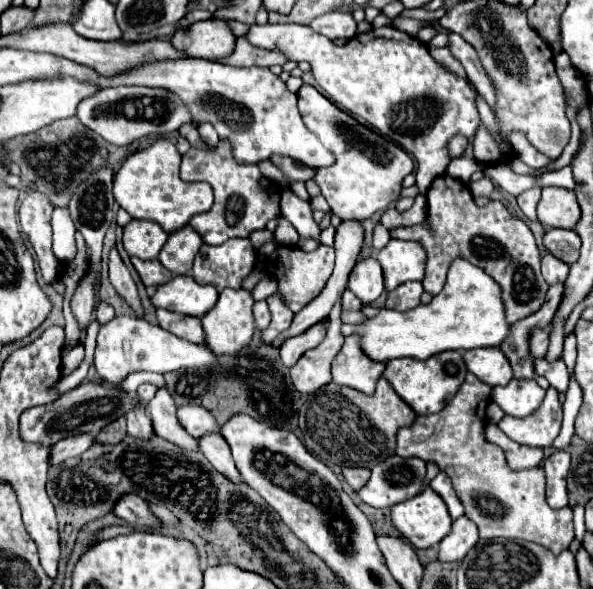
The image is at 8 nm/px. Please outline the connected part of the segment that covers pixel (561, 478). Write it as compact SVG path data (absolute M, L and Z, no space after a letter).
M556 451L552 457L546 459L546 501L552 509L562 509L568 505L566 493L566 475L568 475L570 455L566 451Z

